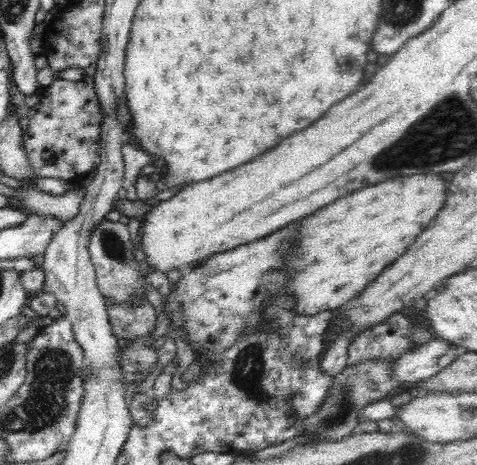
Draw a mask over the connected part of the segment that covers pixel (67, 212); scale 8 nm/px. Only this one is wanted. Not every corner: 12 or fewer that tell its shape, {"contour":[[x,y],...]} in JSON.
{"contour":[[84,187],[52,195],[36,188],[14,190],[10,207],[27,216],[58,219],[80,214]]}

